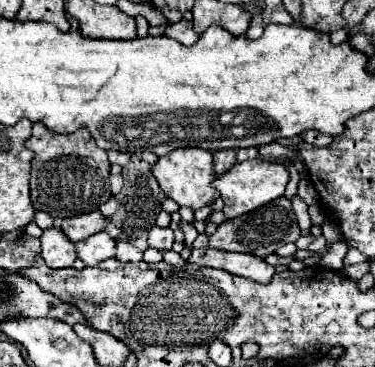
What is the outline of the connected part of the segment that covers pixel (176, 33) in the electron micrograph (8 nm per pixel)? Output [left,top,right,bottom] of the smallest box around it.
[165,19,199,47]

